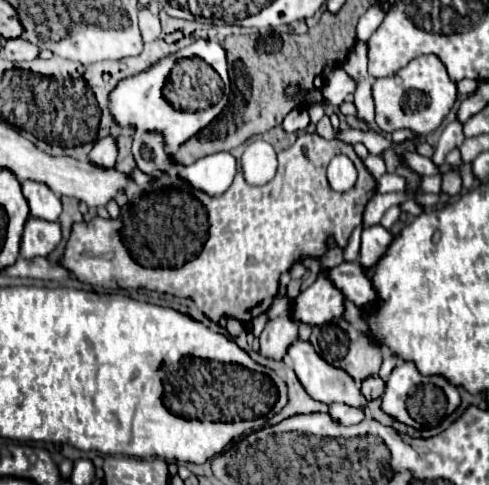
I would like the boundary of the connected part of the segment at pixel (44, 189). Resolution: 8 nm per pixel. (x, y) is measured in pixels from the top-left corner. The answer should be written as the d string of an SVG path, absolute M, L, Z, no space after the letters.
M23 181L23 195L29 203L31 217L45 219L45 221L57 221L61 215L61 201L59 197L45 185L37 181Z

